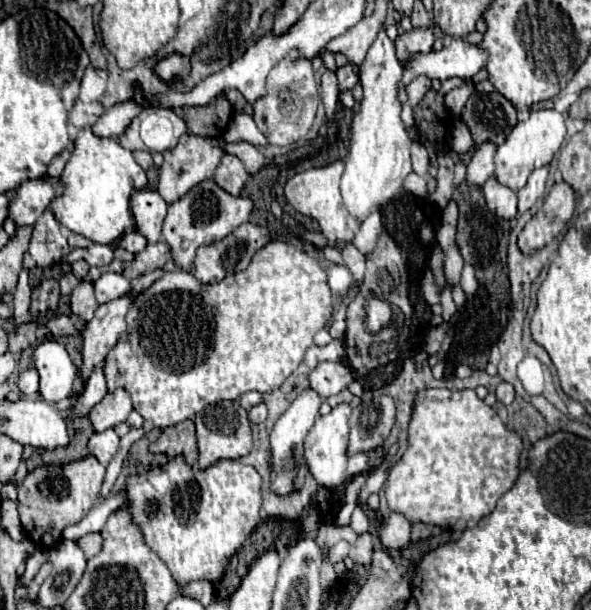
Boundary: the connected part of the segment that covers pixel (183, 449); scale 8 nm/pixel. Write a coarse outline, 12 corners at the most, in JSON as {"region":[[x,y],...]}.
{"region":[[194,423],[166,427],[152,453],[198,461]]}

